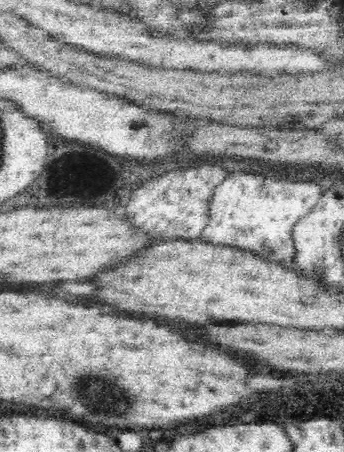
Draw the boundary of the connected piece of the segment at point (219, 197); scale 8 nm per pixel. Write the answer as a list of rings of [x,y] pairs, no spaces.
[[[231,172],[225,182],[219,184],[213,192],[209,208],[211,220],[199,239],[251,250],[255,254],[261,254],[263,258],[291,266],[297,252],[291,236],[293,226],[295,222],[299,222],[299,218],[313,210],[321,194],[323,190],[317,182],[289,182],[263,174]]]

